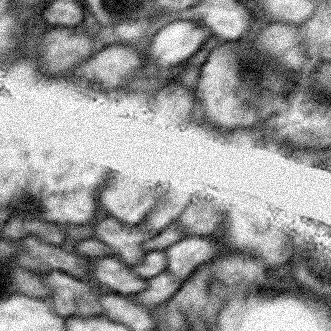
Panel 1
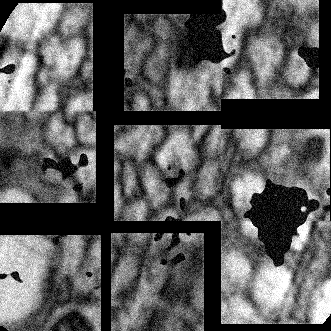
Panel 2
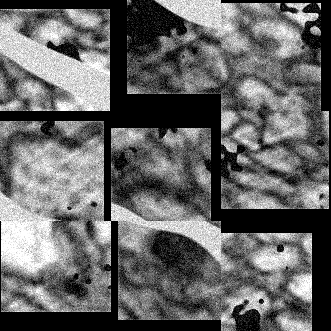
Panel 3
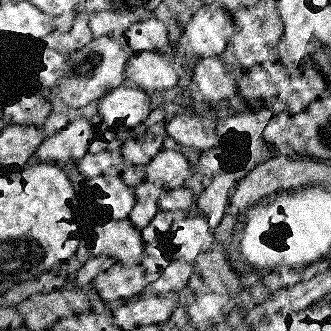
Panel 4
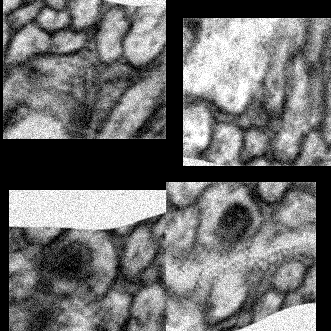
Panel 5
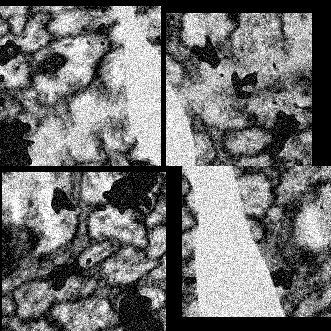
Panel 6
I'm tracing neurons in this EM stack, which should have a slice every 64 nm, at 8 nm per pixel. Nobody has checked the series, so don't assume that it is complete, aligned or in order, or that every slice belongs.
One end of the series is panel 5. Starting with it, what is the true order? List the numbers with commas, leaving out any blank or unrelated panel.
5, 1, 2, 3, 6, 4

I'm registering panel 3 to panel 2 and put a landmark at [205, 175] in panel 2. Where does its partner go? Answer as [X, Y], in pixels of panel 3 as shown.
[291, 329]

